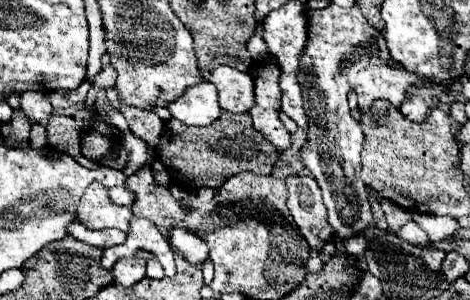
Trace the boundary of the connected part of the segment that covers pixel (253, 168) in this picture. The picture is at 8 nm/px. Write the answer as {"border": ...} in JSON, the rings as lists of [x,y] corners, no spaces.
{"border":[[[222,110],[220,120],[202,128],[202,138],[196,142],[186,140],[182,134],[168,136],[164,134],[158,152],[164,156],[168,154],[166,162],[162,162],[172,178],[172,184],[194,192],[194,188],[210,186],[218,188],[224,184],[226,178],[240,174],[240,172],[254,172],[254,174],[270,174],[280,152],[252,126],[252,118],[248,114],[230,114]]]}

